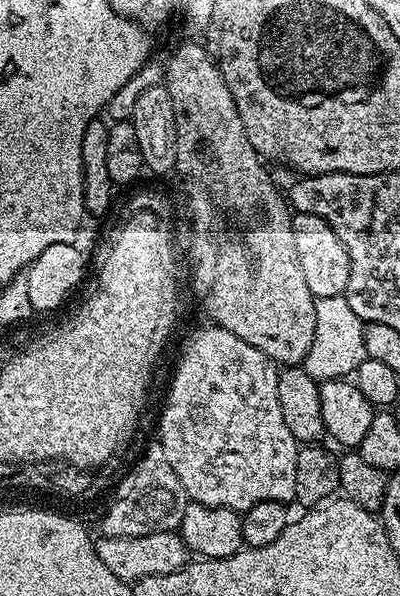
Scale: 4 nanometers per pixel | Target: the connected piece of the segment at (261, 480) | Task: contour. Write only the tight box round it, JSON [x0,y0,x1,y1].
[158,327,298,511]

